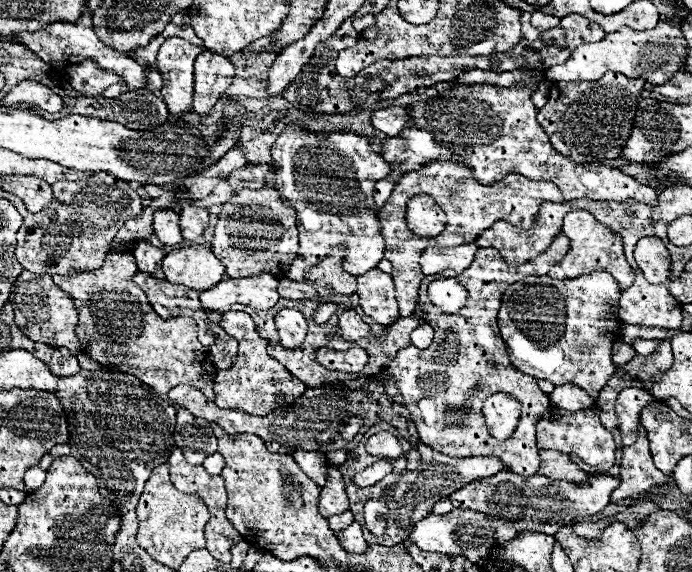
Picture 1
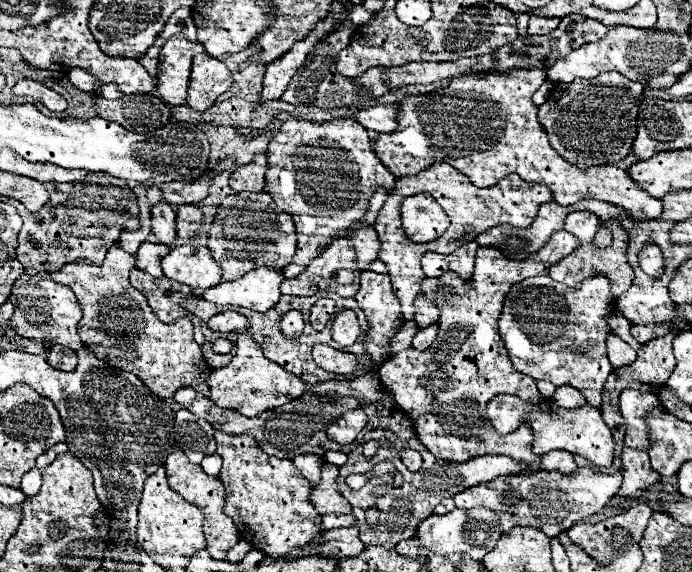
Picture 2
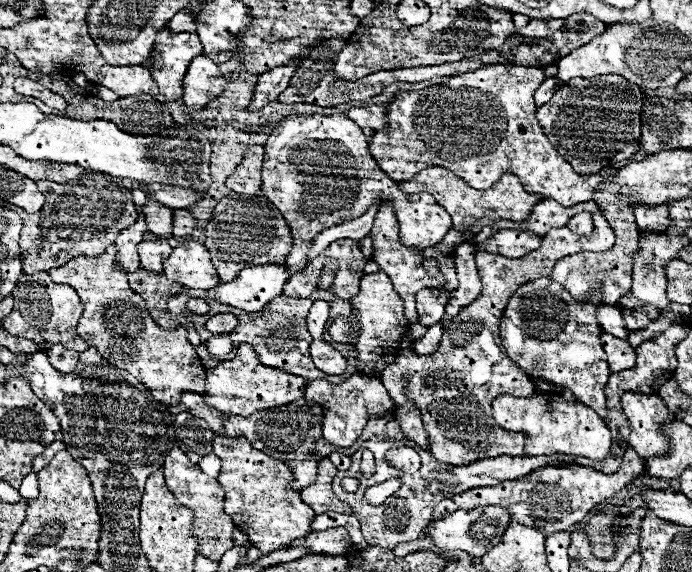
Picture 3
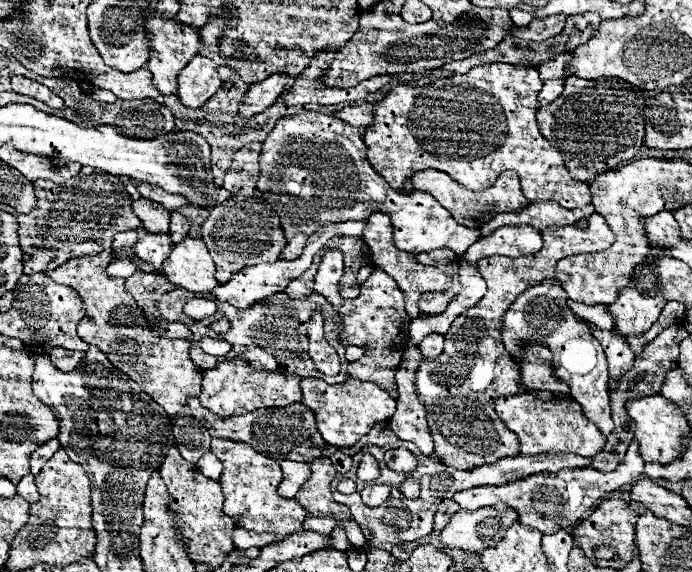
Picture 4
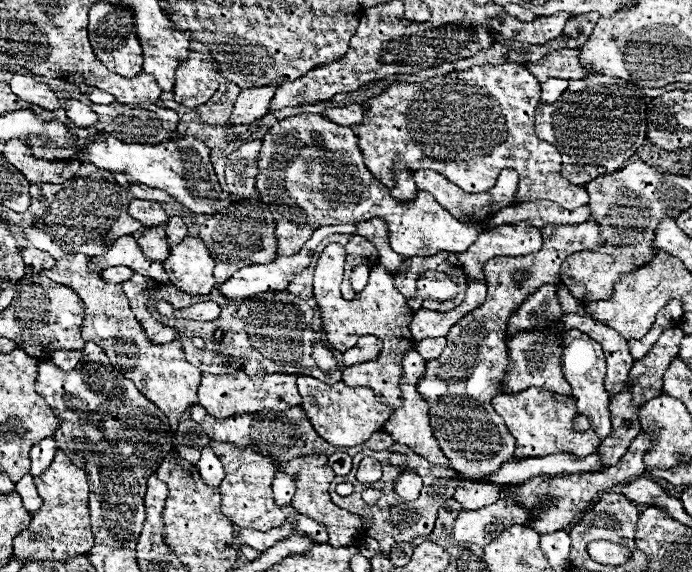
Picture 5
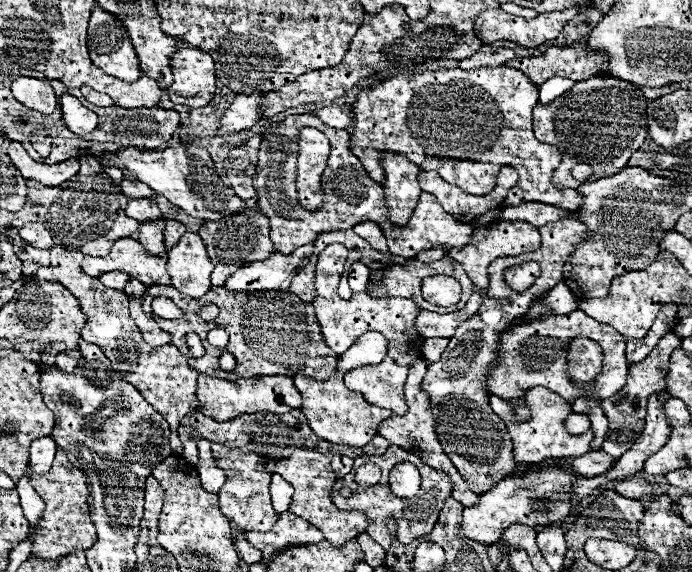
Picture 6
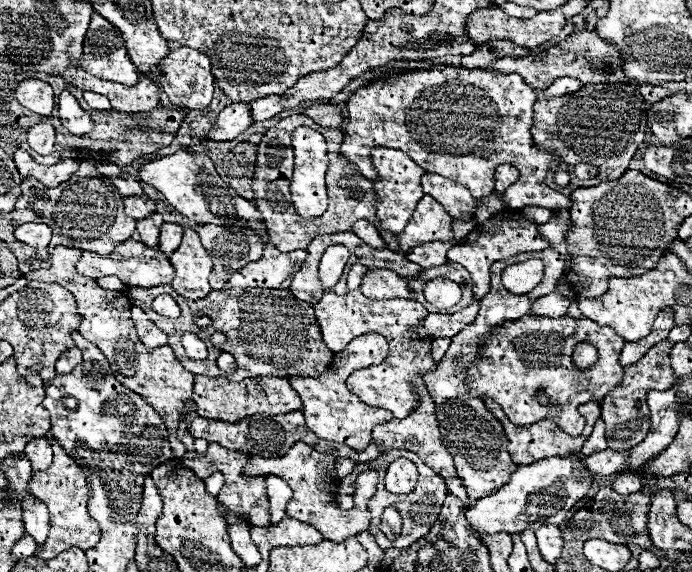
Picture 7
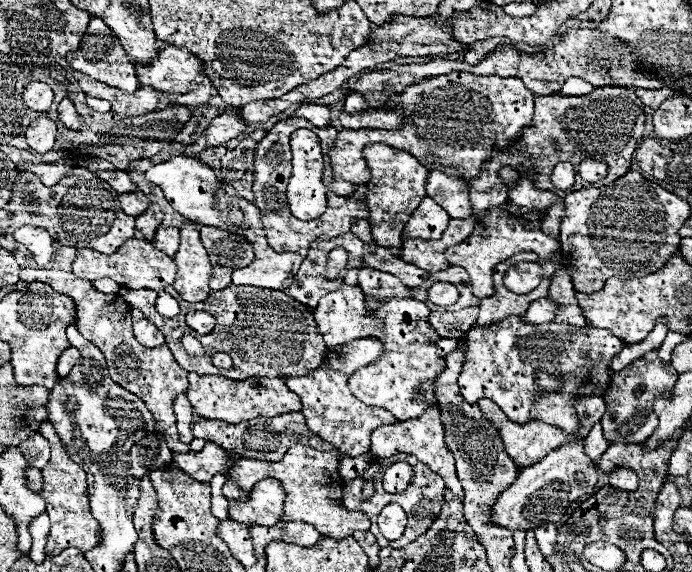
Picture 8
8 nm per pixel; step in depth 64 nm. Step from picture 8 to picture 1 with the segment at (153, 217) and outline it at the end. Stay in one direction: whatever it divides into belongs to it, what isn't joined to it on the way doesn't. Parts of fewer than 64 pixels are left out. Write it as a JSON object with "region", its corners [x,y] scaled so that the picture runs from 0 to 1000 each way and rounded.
{"region":[[[202,423],[197,434],[194,434],[194,448],[197,448],[197,462],[199,462],[199,472],[202,476],[211,476],[228,490],[237,486],[237,476],[234,476],[234,451],[240,448],[234,434],[225,434],[220,430],[217,423]]]}

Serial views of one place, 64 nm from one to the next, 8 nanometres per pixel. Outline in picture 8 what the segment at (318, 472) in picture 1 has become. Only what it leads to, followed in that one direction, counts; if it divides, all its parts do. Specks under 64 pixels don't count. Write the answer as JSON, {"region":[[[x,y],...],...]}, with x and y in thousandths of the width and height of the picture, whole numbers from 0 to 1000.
{"region":[[[376,839],[367,850],[367,860],[361,864],[358,878],[332,874],[329,899],[332,909],[341,909],[355,920],[364,916],[390,920],[405,909],[408,881],[410,881],[408,846],[402,839]]]}

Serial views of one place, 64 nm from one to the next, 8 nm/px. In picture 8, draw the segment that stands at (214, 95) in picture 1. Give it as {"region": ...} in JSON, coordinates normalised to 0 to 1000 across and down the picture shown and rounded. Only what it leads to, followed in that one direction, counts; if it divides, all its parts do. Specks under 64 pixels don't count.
{"region":[[[237,73],[228,77],[228,98],[220,101],[214,112],[197,108],[197,133],[205,150],[217,150],[223,157],[240,161],[246,168],[249,182],[266,182],[275,189],[286,189],[289,182],[303,175],[306,147],[292,129],[292,108],[286,108],[283,98],[277,98],[275,91],[269,91],[263,84],[251,84]]]}

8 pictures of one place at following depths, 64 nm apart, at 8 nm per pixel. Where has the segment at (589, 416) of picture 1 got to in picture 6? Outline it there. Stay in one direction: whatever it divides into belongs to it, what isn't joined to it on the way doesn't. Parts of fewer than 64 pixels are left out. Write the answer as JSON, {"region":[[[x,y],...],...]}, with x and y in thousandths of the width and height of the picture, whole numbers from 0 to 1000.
{"region":[[[708,699],[708,713],[714,717],[714,724],[720,724],[728,738],[731,748],[740,762],[740,797],[743,804],[754,815],[754,811],[777,811],[786,808],[789,801],[835,801],[847,790],[853,790],[853,773],[858,766],[855,752],[847,752],[838,762],[827,762],[818,755],[815,748],[815,734],[824,724],[824,710],[812,699],[760,699],[772,720],[772,731],[763,738],[746,738],[743,724],[740,724],[740,710],[728,699]]]}

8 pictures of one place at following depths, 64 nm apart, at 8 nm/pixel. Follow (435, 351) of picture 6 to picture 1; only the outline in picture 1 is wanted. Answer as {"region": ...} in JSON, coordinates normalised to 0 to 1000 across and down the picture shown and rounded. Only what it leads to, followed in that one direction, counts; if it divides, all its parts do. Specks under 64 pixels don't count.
{"region":[[[610,566],[610,570],[604,570],[604,573],[595,580],[595,601],[598,601],[601,608],[618,608],[621,598],[624,598],[624,587],[627,587],[624,570]]]}

